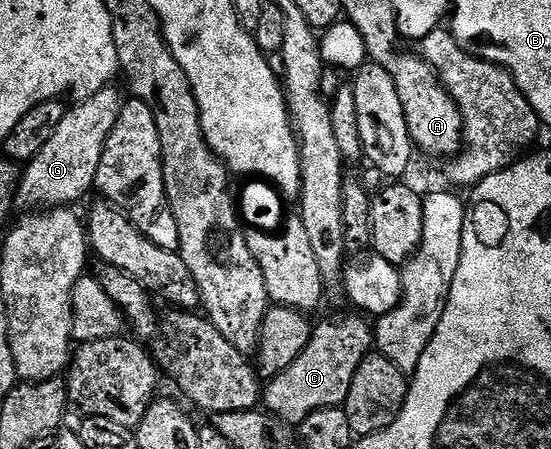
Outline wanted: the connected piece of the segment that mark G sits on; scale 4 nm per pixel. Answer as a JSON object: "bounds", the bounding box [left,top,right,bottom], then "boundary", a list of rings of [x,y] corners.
{"bounds":[17,85,124,208],"boundary":[[[114,85],[106,86],[103,90],[98,90],[93,96],[84,98],[74,103],[68,109],[67,114],[57,124],[57,132],[49,136],[49,144],[33,156],[33,160],[22,167],[19,179],[19,189],[17,191],[18,205],[23,208],[67,208],[75,202],[88,189],[94,187],[97,168],[101,164],[101,156],[105,152],[105,144],[115,127],[115,121],[119,119],[119,113],[123,107],[124,95],[119,95],[115,91]]]}

